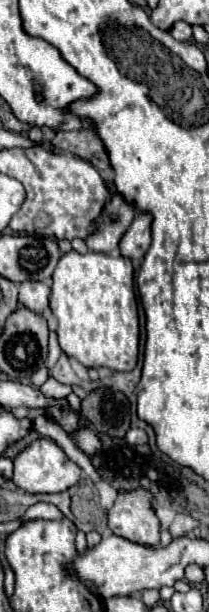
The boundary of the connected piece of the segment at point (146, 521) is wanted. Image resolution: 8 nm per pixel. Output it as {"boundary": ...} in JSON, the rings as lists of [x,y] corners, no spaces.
{"boundary":[[[119,491],[115,505],[109,509],[109,529],[133,543],[145,547],[159,545],[159,519],[151,509],[153,495],[149,491]]]}

